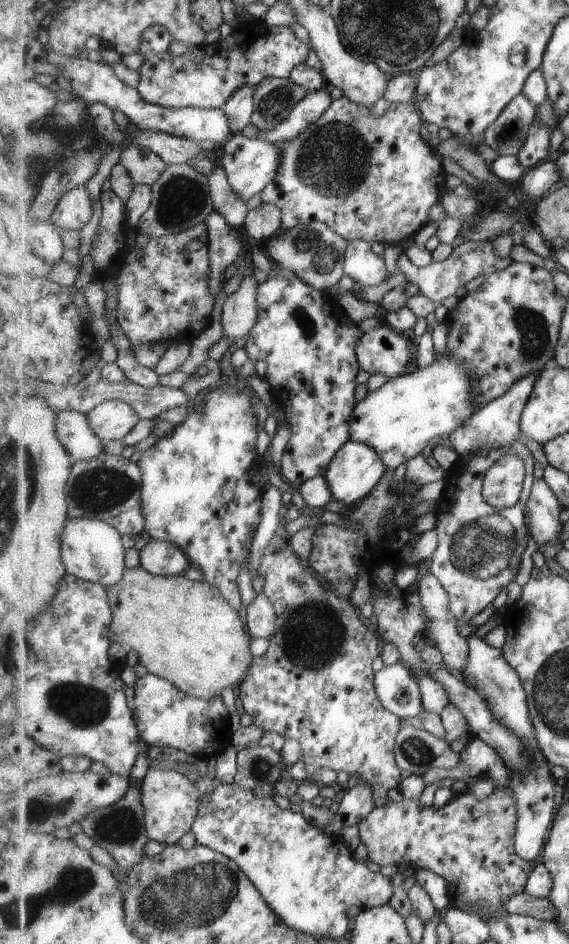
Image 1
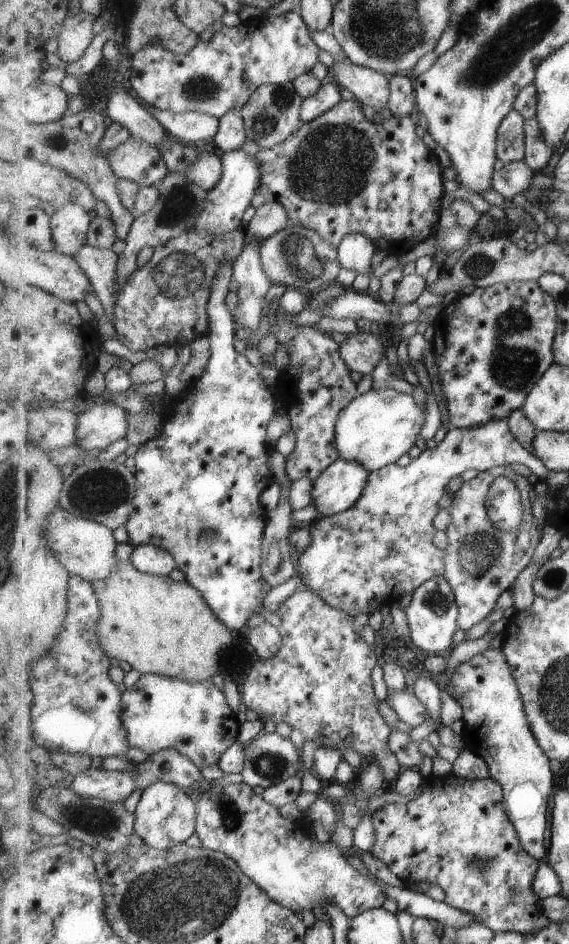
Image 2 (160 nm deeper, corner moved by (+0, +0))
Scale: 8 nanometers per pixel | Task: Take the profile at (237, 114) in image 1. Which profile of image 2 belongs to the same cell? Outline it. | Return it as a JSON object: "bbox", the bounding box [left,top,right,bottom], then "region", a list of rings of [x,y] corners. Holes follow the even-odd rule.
{"bbox":[214,109,249,153],"region":[[[233,109],[221,117],[220,131],[214,138],[215,145],[223,153],[240,151],[249,138],[247,128],[242,117],[242,109]]]}

